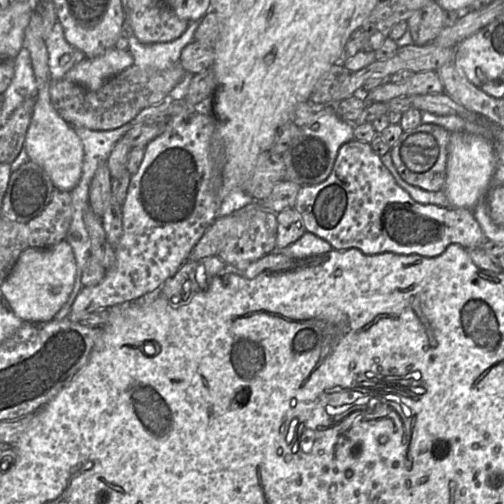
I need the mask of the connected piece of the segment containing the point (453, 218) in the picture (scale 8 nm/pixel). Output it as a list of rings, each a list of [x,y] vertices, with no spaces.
[[[355,139],[340,147],[333,170],[325,181],[300,188],[294,208],[301,214],[306,231],[326,240],[333,249],[356,248],[366,255],[391,252],[436,257],[450,244],[459,244],[465,249],[470,249],[480,247],[488,240],[472,210],[416,202],[396,183],[382,163],[381,157],[372,150],[370,143]]]

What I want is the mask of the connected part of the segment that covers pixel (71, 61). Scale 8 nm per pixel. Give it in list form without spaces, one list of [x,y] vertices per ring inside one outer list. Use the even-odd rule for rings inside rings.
[[[59,22],[55,23],[44,42],[48,52],[51,81],[63,79],[73,66],[86,58],[81,50],[67,42]]]

